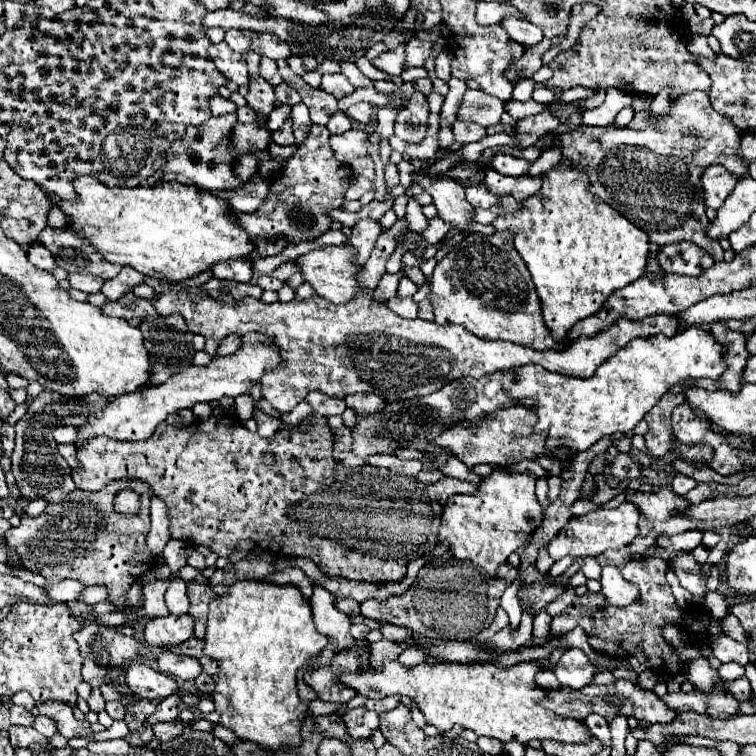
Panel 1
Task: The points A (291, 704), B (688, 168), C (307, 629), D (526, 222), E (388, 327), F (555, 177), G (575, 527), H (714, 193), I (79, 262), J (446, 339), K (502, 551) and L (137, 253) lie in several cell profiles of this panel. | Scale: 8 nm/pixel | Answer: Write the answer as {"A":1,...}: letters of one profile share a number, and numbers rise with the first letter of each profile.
{"A":1,"B":2,"C":1,"D":3,"E":4,"F":3,"G":5,"H":6,"I":7,"J":4,"K":8,"L":9}

